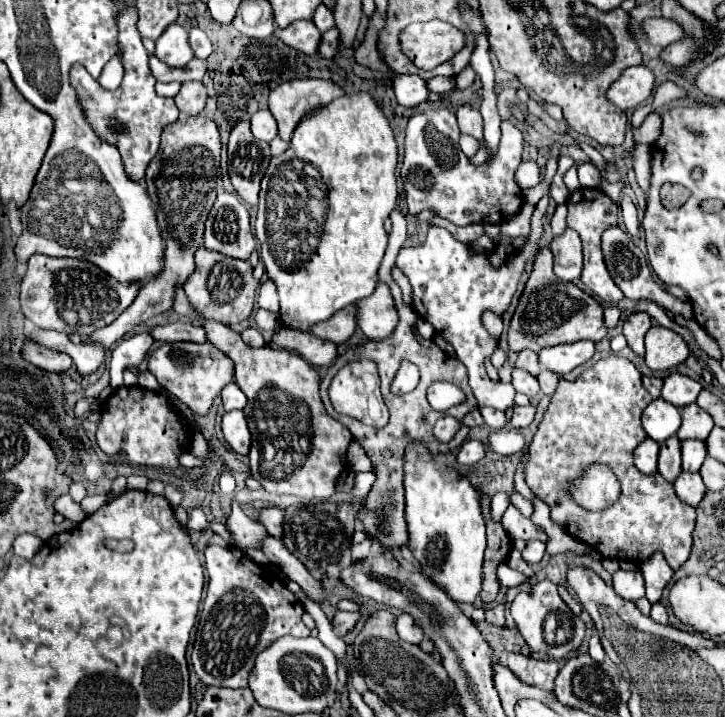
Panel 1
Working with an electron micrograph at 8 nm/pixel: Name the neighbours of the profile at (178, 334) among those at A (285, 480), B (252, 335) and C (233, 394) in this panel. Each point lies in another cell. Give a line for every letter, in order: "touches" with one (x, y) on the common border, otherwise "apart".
A: touches (205, 330)
B: apart
C: apart

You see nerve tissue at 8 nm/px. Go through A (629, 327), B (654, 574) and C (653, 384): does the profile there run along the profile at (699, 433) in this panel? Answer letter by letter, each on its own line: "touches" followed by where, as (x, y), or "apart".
A: apart
B: apart
C: apart

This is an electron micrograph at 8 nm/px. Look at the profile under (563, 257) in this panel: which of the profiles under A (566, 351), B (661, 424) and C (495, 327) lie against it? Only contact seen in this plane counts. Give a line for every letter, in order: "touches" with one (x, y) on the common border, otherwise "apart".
A: apart
B: apart
C: apart

